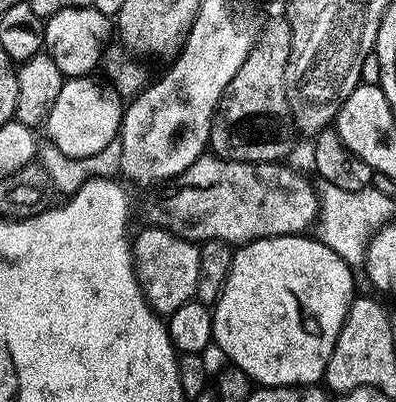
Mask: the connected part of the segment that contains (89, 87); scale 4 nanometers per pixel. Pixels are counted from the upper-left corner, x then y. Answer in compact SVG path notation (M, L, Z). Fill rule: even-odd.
M74 76L62 85L54 105L49 110L48 140L69 158L87 158L118 138L124 124L125 103L115 87L105 86L92 76Z

